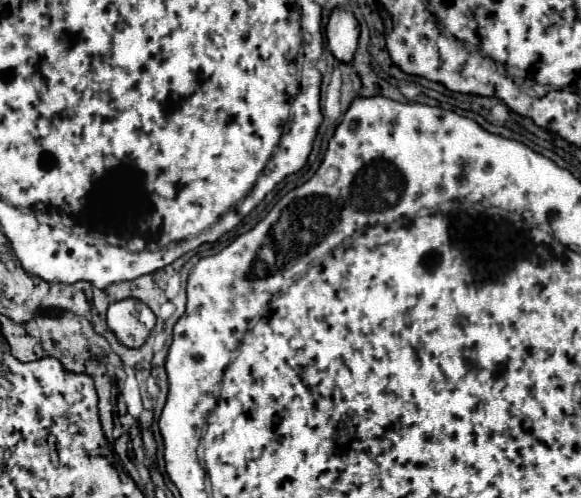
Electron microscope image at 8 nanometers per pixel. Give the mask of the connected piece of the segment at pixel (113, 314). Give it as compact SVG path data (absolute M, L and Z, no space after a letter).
M123 299L109 305L107 325L121 345L141 347L155 327L155 315L137 299Z

